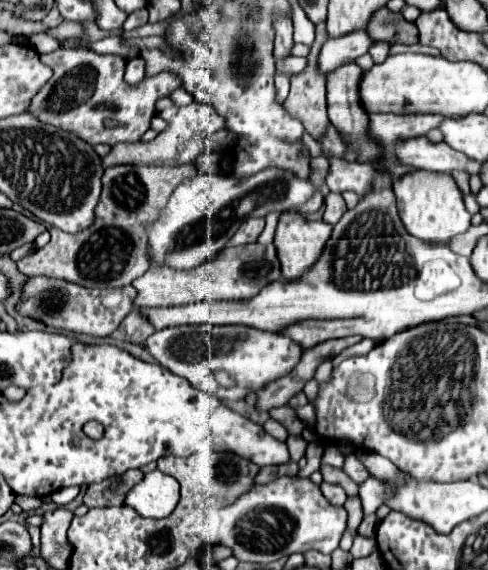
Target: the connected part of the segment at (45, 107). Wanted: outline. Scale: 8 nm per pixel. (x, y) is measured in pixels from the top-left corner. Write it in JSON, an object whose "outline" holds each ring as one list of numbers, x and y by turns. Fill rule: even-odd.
{"outline":[[60,48,40,58,54,70,54,76,32,98,26,112,36,116,44,124,68,130,78,138,84,138,84,142,88,142,90,146,140,142,142,134,150,128,150,118,156,112,156,100,180,88,180,80,170,72,144,78,140,84,130,86,124,82,124,58,102,56,90,48],[106,118,118,120,122,126,106,128]]}

